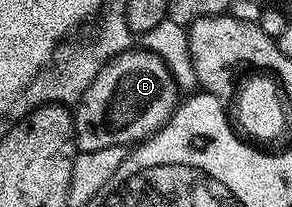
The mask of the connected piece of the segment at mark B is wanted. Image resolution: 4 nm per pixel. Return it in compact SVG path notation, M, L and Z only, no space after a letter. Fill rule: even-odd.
M132 47L119 53L107 65L103 65L75 106L76 147L79 152L93 153L102 147L114 147L115 145L128 147L133 143L139 143L151 137L156 130L163 129L168 118L176 112L178 86L167 63L158 54L152 52L151 48L136 48Z

